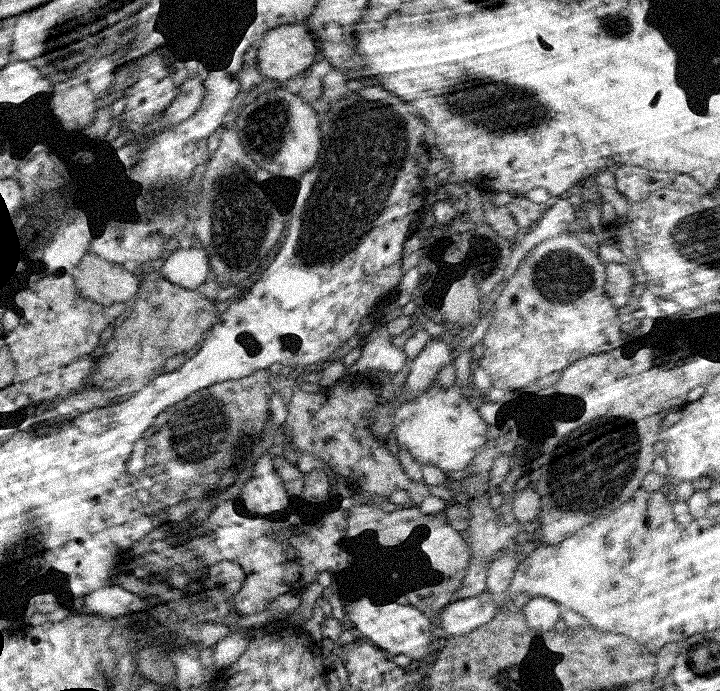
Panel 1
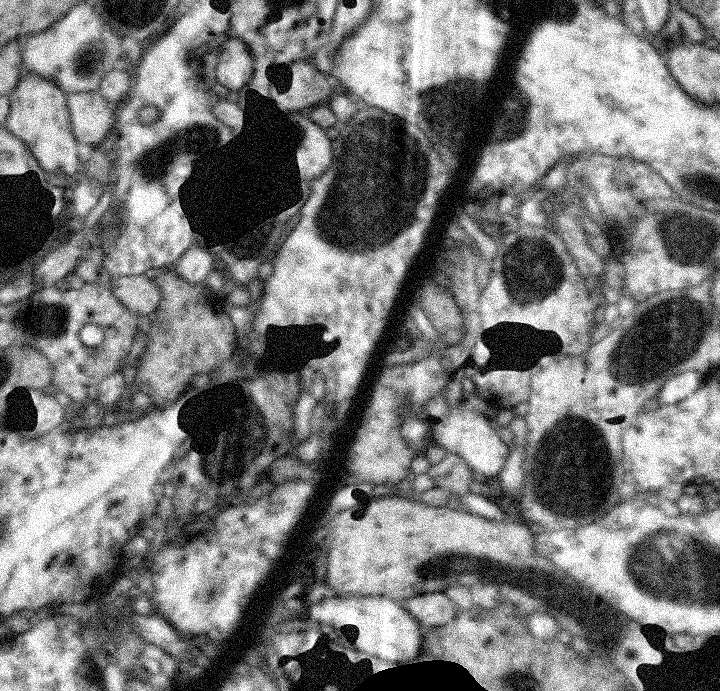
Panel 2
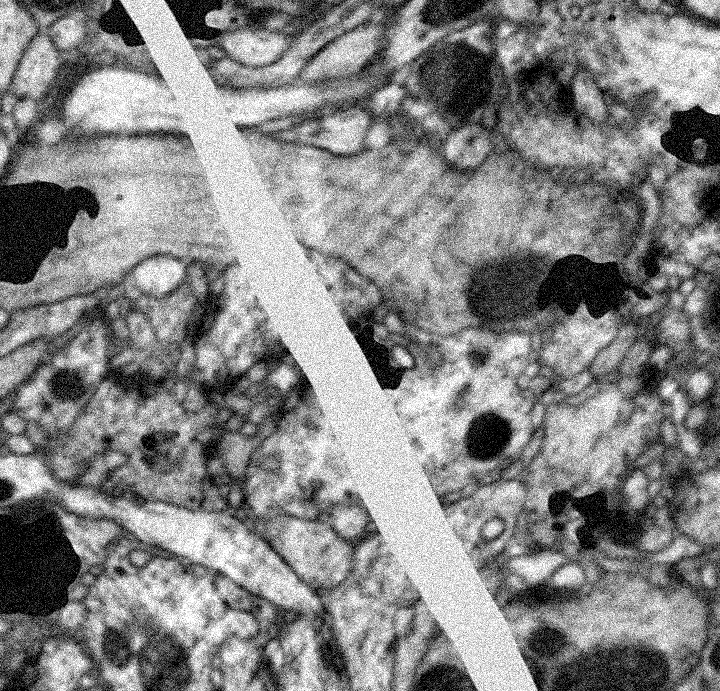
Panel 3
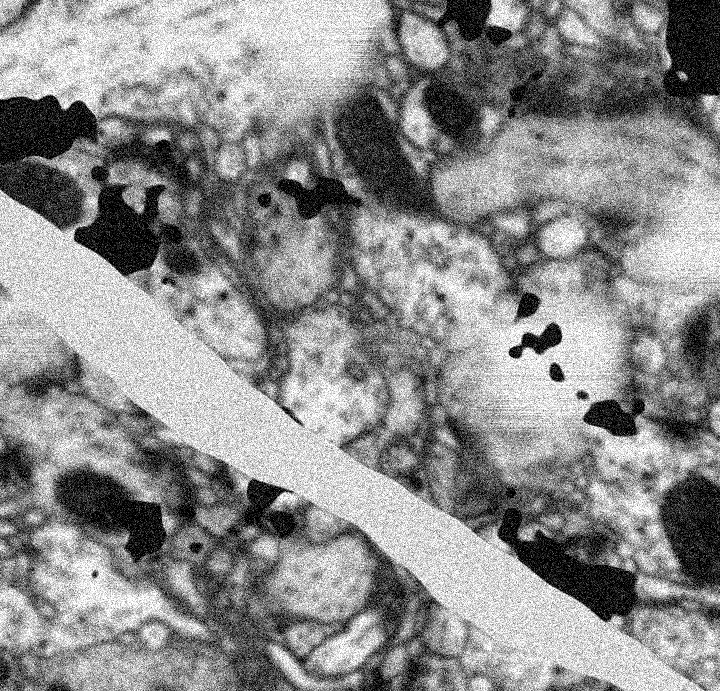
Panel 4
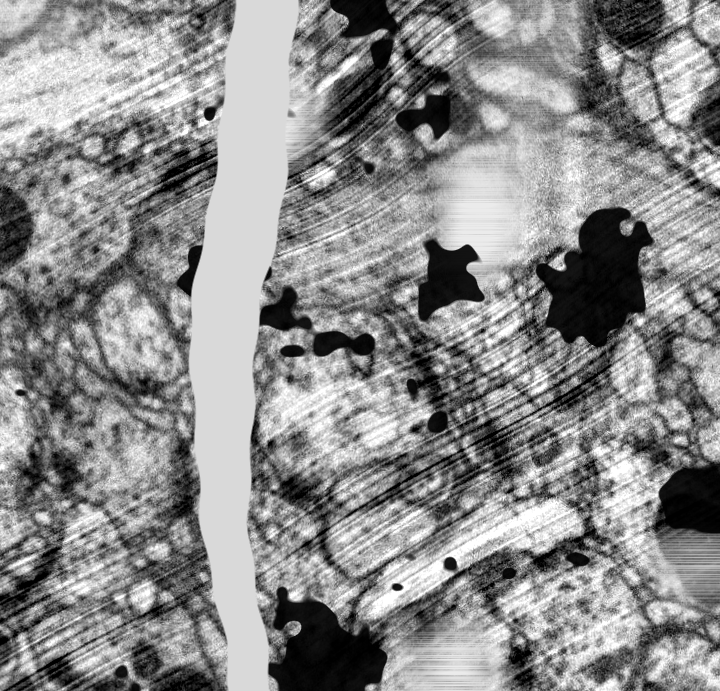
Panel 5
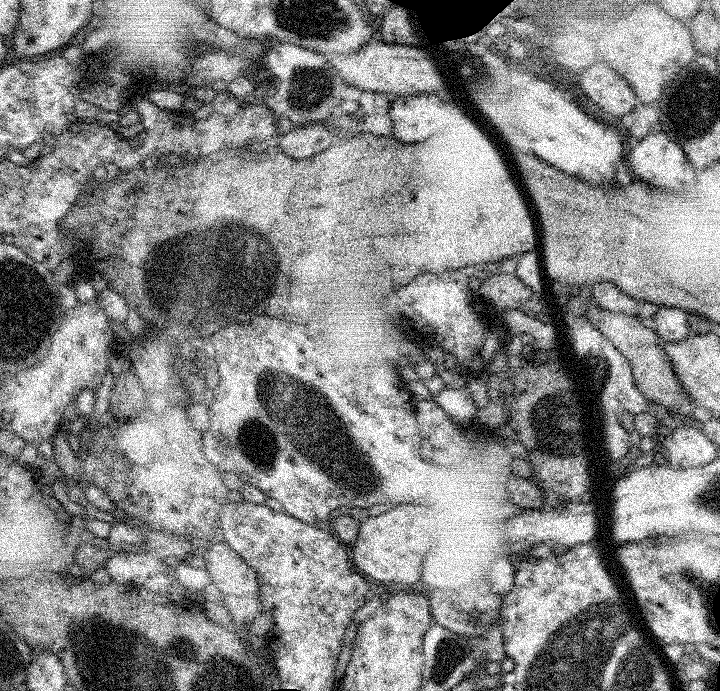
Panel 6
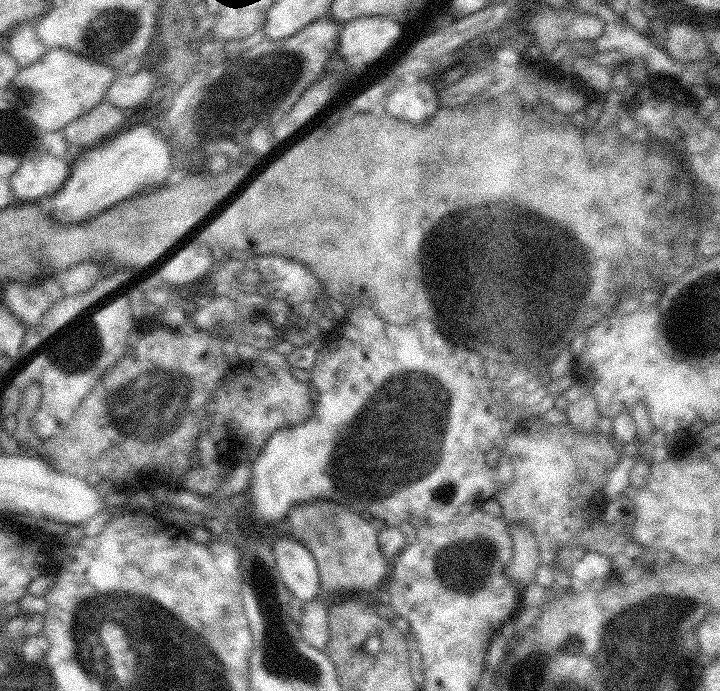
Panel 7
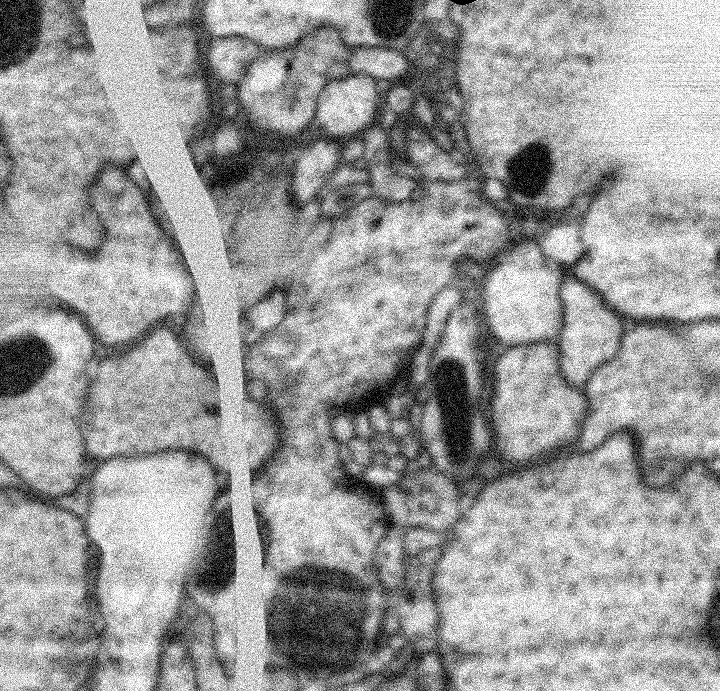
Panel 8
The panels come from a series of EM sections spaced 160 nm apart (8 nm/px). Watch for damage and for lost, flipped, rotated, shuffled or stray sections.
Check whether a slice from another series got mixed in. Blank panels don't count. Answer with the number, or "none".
8

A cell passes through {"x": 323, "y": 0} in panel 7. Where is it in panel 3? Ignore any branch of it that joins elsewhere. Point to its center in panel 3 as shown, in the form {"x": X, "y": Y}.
{"x": 257, "y": 47}

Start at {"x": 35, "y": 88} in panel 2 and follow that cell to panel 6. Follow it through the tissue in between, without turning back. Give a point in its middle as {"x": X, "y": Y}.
{"x": 648, "y": 49}

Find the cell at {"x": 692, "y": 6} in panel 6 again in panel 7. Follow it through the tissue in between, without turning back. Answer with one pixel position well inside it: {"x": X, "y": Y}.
{"x": 26, "y": 48}

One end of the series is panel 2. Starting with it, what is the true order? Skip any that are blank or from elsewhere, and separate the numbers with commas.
2, 1, 4, 5, 3, 6, 7

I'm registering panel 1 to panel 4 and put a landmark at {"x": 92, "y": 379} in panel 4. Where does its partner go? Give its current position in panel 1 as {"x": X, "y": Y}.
{"x": 591, "y": 344}

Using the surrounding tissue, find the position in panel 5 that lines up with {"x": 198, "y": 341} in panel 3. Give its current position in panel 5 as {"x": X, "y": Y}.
{"x": 523, "y": 341}

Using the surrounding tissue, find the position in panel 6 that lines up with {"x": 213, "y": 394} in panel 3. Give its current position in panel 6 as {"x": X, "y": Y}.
{"x": 488, "y": 386}

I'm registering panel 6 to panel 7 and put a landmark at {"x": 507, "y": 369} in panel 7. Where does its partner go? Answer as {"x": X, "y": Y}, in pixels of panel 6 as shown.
{"x": 194, "y": 356}

